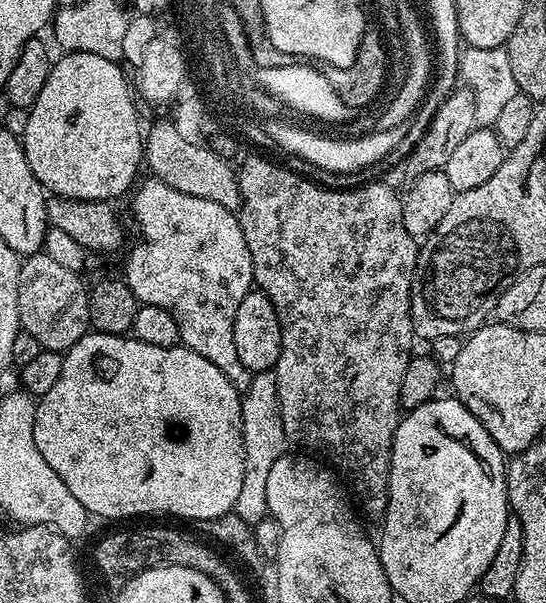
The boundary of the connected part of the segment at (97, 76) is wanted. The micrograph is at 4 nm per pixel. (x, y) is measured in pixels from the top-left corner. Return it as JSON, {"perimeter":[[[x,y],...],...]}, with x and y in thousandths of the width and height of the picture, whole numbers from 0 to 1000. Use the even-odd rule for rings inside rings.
{"perimeter":[[[119,86],[110,93],[90,114],[71,166],[51,181],[49,219],[42,226],[49,272],[57,272],[57,285],[92,323],[200,335],[253,300],[251,280],[262,275],[262,209],[249,189],[245,151],[236,151],[240,136],[229,131],[216,104],[189,93],[167,86]]]}

